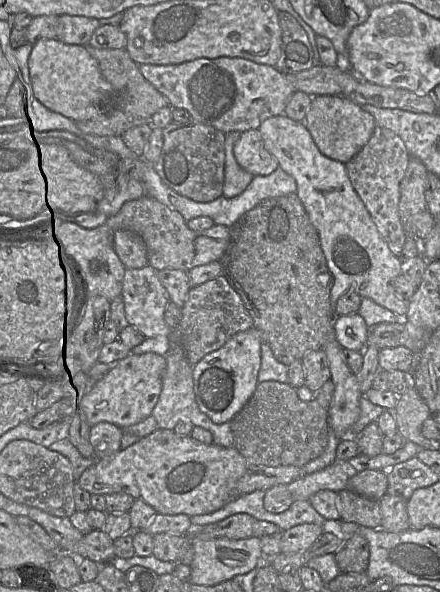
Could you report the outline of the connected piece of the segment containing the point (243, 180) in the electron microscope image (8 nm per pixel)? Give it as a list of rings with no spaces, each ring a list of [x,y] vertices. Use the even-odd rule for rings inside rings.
[[[229,132],[225,136],[225,167],[223,196],[233,198],[241,194],[250,184],[254,175],[242,169],[237,163],[233,147],[241,132]]]

